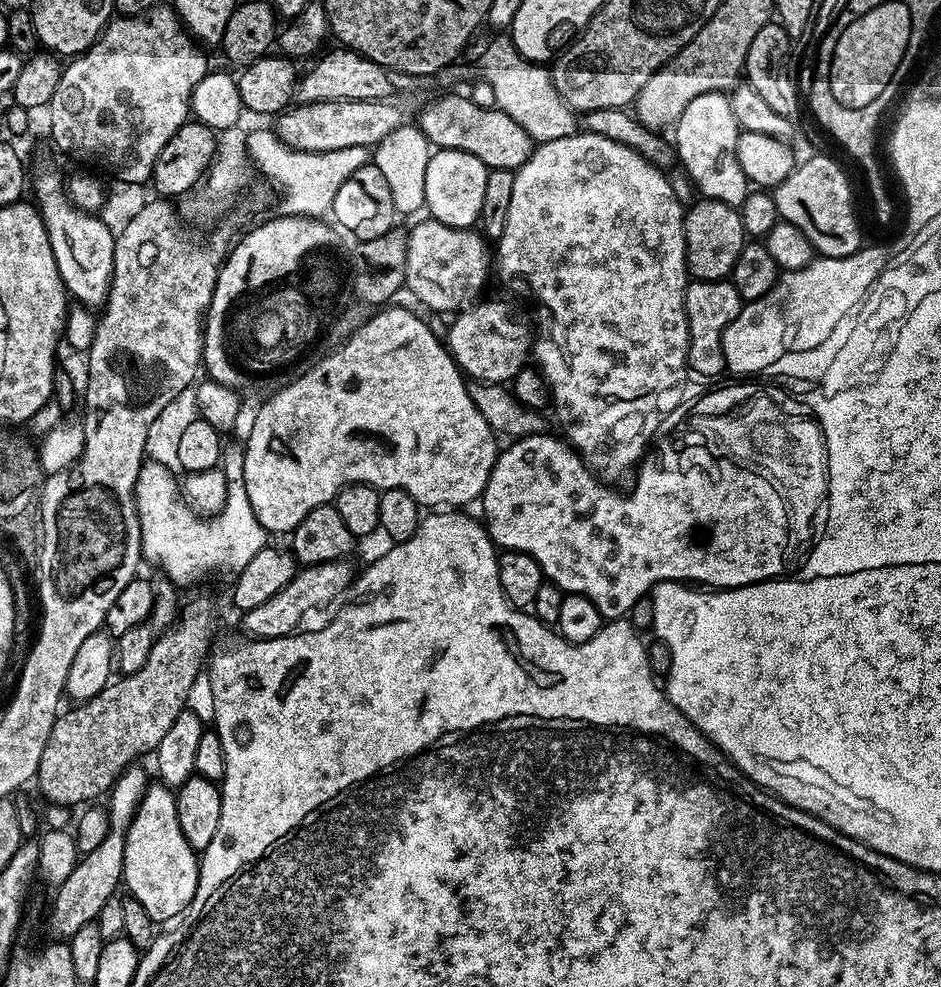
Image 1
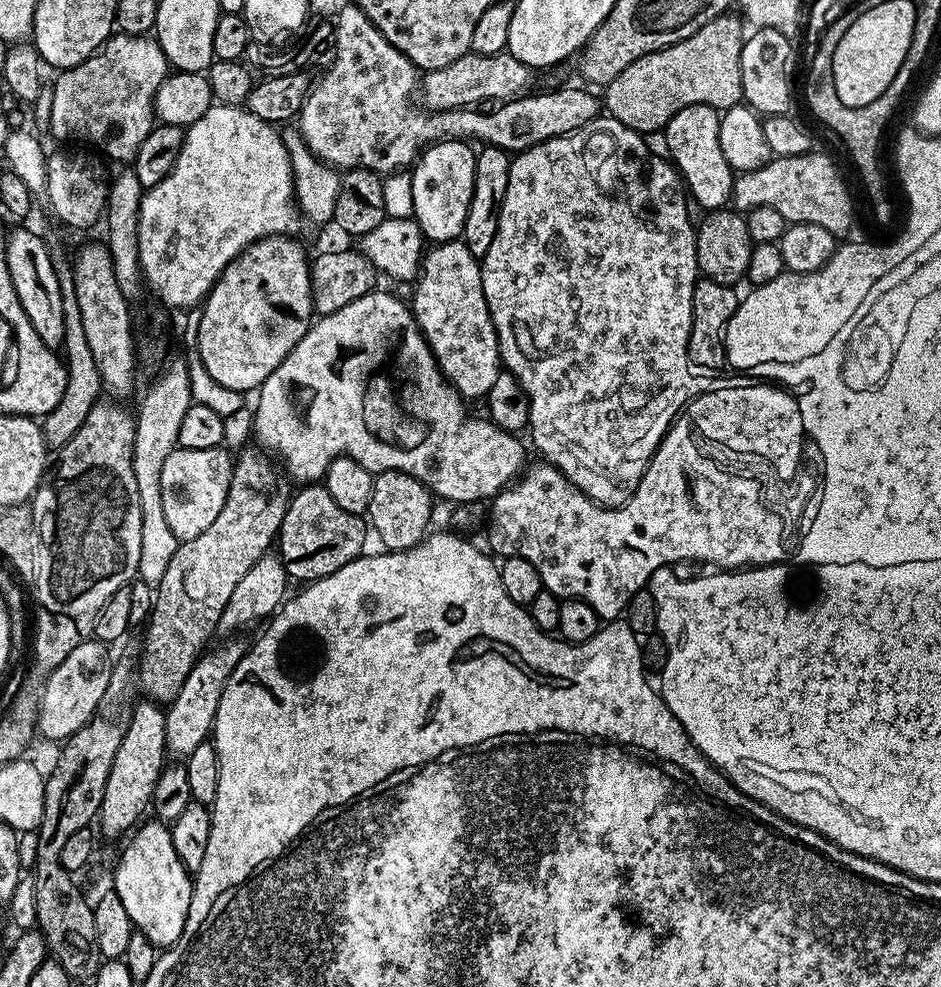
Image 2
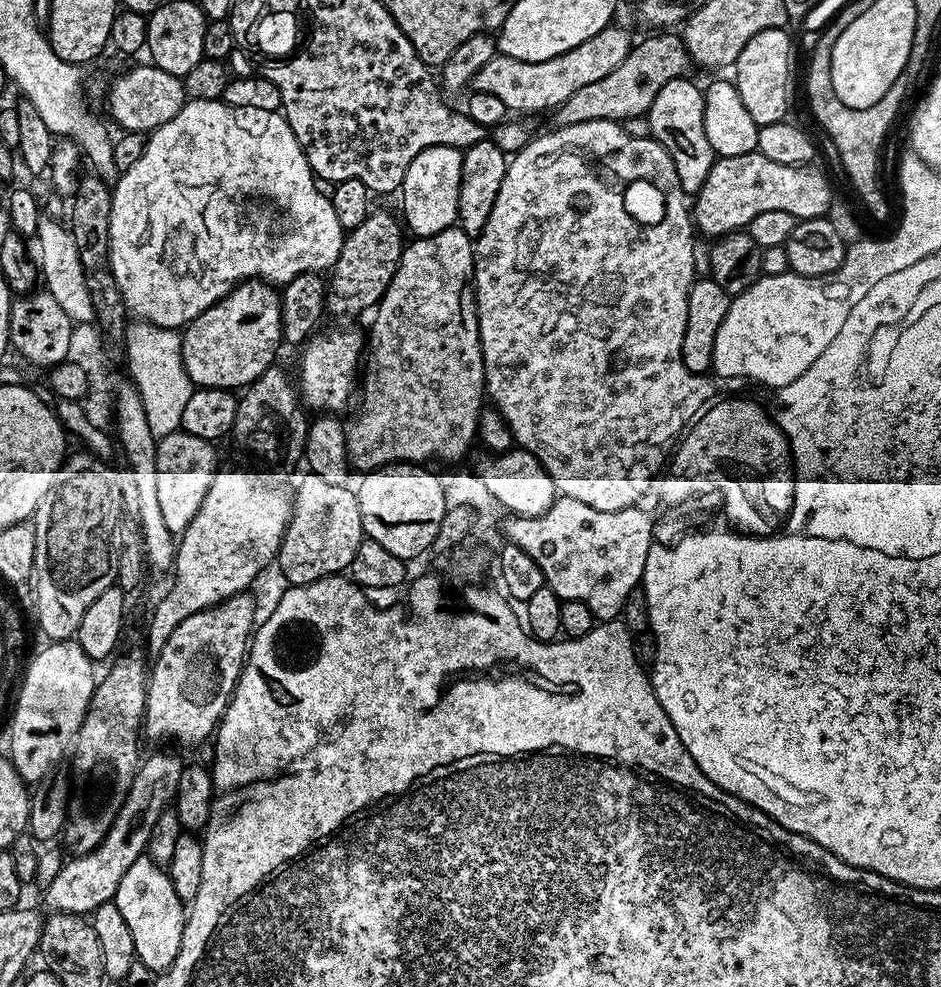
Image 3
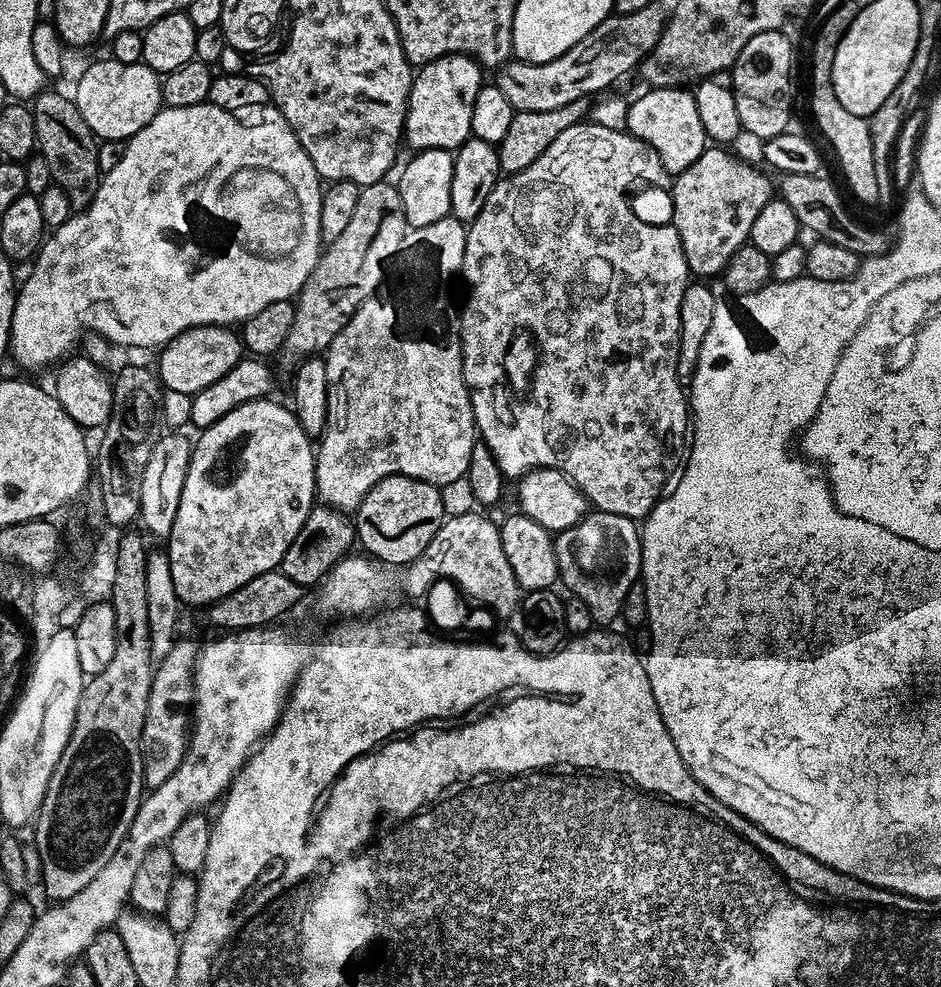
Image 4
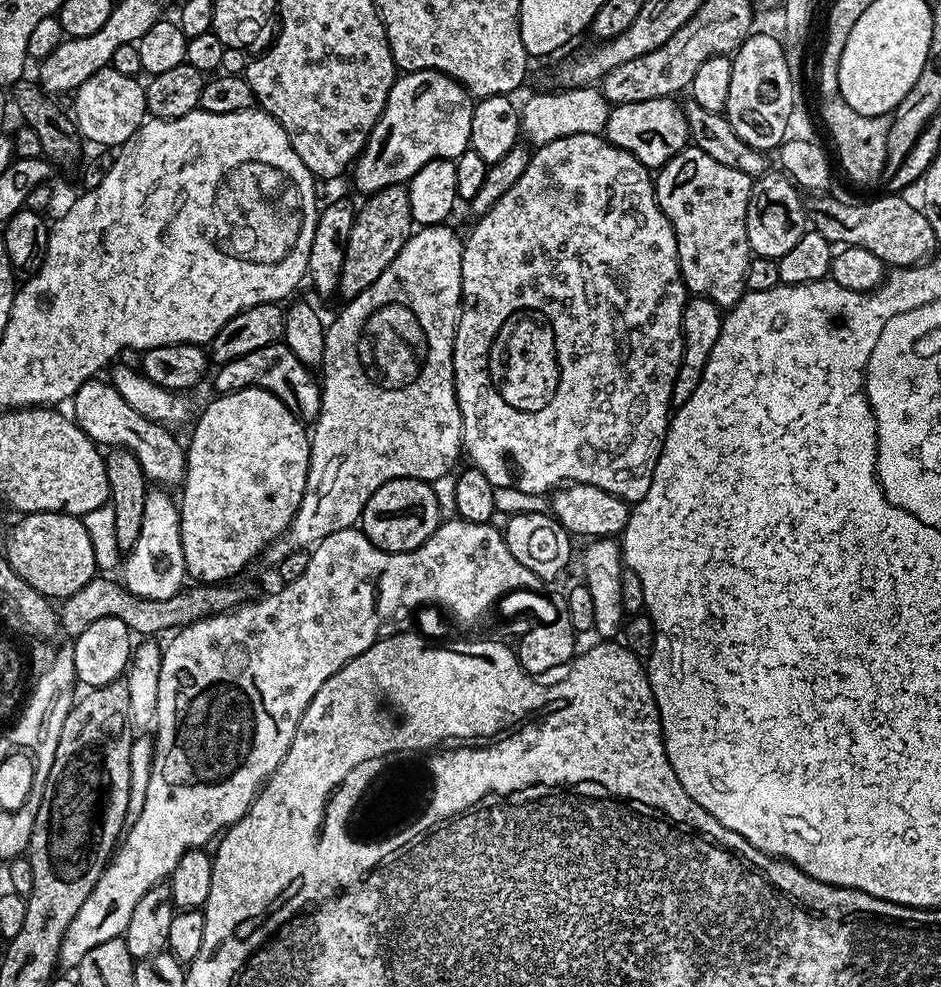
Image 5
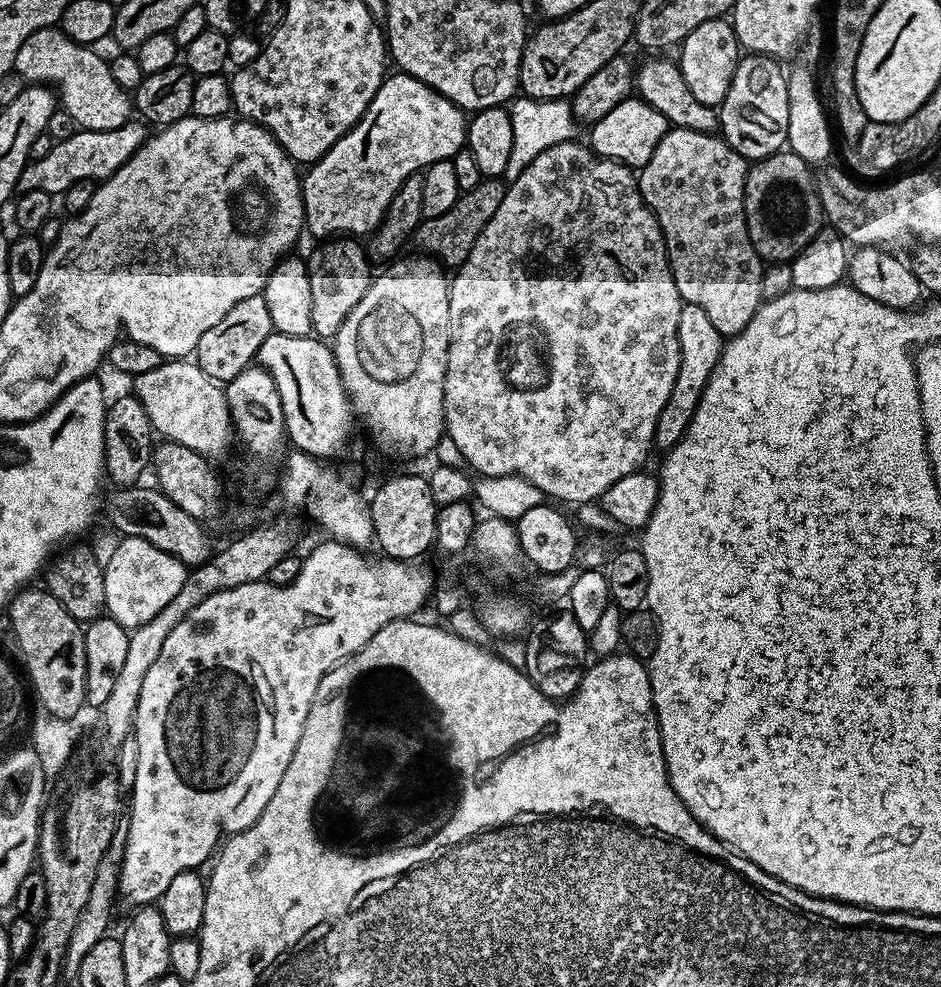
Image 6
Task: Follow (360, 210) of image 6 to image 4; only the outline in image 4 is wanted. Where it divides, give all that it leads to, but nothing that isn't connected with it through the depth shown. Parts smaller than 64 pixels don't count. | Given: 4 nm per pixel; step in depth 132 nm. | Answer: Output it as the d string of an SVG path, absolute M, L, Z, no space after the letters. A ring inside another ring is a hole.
M443 56L423 65L413 75L408 95L408 113L404 119L403 139L412 150L446 148L455 150L472 136L470 117L474 115L474 98L485 83L481 65L471 56Z

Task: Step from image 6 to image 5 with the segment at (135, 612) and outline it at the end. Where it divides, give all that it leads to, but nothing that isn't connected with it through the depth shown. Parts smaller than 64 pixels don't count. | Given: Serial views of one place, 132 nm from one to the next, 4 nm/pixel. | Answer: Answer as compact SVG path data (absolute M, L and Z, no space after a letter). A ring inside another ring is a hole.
M161 488L149 489L142 516L142 529L131 552L125 555L121 579L127 591L146 599L166 599L185 585L185 554L182 552L180 514L171 493Z

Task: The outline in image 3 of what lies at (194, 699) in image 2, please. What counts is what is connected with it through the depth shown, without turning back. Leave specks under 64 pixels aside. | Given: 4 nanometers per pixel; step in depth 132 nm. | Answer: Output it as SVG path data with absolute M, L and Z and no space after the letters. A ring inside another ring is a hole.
M156 752L153 756L143 757L134 774L134 782L130 782L126 802L122 802L122 810L118 810L118 818L114 818L114 826L110 826L106 838L94 850L65 859L54 882L43 889L44 904L49 913L65 912L87 917L98 906L115 901L122 874L126 874L126 870L134 866L137 858L145 855L150 830L154 830L158 814L169 811L170 805L175 801L178 778L182 778L184 766L185 761L179 760L172 752Z

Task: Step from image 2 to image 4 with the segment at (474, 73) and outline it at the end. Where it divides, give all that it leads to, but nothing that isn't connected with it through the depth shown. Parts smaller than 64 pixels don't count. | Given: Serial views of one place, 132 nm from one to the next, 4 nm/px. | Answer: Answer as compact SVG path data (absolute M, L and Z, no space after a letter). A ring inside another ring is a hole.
M659 6L634 10L625 16L619 14L610 15L601 24L594 26L594 30L590 30L590 34L586 34L586 38L582 38L582 42L570 46L570 50L566 50L566 54L562 54L550 62L527 64L525 60L513 58L507 64L501 64L495 73L494 82L498 86L498 90L502 90L502 94L506 94L510 106L517 112L558 110L558 106L566 106L566 102L592 98L603 93L608 90L603 90L603 88L608 88L615 80L622 79L631 68L632 71L639 69L644 62L644 57L649 56L654 50L658 38L664 32L665 23L666 12L663 12Z

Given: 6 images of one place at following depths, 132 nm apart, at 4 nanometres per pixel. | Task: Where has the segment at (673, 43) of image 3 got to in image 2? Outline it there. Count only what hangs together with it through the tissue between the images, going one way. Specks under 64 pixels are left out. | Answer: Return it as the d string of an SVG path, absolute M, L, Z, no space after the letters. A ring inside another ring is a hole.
M739 15L716 16L712 20L708 20L706 26L702 26L702 30L690 34L690 38L686 38L682 42L674 42L674 46L654 50L650 54L638 58L638 62L630 62L630 66L626 66L626 70L622 70L622 74L618 74L618 78L611 80L603 89L603 111L611 119L622 122L624 128L645 134L664 129L670 122L670 118L674 118L674 114L678 114L678 110L686 110L686 106L705 104L717 110L733 108L744 98L742 70L740 69L742 46L746 39L744 28L746 29L745 21Z

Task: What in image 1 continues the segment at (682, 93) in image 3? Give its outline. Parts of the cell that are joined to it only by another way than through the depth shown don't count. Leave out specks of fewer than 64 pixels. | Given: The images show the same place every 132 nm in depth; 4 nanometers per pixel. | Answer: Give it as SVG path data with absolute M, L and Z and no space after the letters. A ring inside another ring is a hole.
M722 92L698 94L686 110L676 119L674 147L678 164L701 197L723 204L739 206L750 191L750 181L738 162L738 138L740 123L734 118L728 96Z

